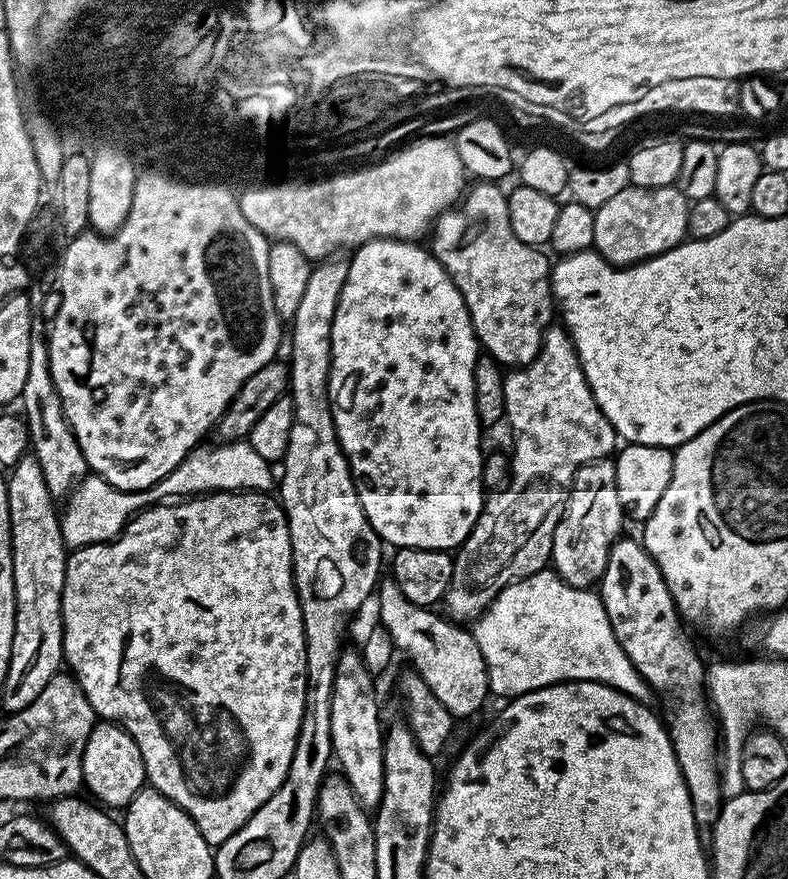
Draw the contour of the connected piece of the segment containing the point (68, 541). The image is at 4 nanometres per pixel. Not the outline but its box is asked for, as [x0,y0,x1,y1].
[58,474,141,550]

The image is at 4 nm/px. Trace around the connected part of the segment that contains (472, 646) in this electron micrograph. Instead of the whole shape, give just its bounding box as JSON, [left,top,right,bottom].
[379,582,490,718]

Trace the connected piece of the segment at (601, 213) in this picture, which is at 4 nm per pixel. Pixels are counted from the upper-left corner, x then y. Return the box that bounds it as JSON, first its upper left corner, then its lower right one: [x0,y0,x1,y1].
[594,186,690,266]

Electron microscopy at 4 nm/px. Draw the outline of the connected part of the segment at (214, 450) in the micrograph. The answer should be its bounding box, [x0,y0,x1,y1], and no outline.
[162,439,273,498]

